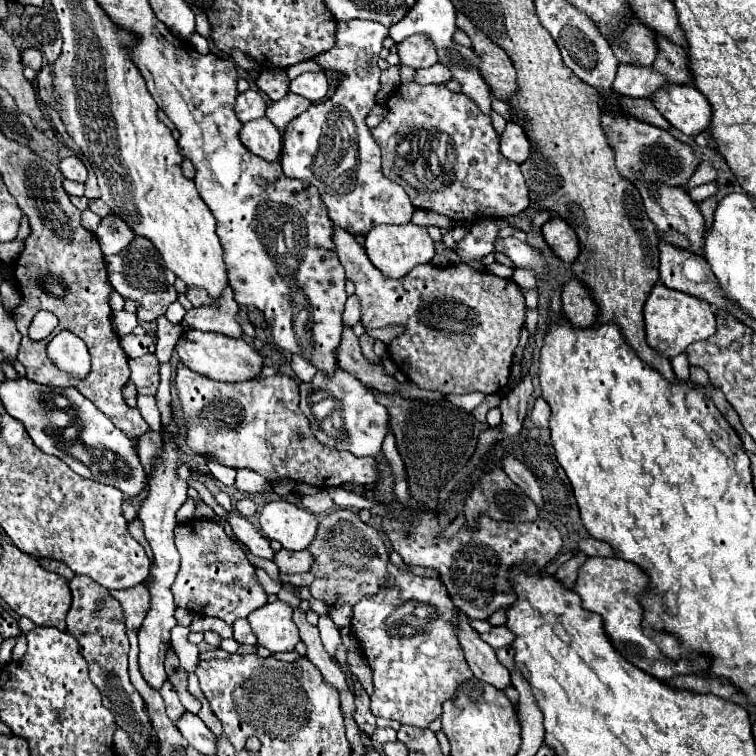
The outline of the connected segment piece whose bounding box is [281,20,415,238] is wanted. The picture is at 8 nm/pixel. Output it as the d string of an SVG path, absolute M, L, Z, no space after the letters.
M339 20L335 46L313 58L321 72L335 72L339 76L337 90L329 100L311 104L283 132L281 166L285 176L317 186L333 224L357 238L379 224L407 224L415 210L403 186L383 176L381 150L365 124L365 118L377 104L375 94L381 90L377 62L387 34L389 28L379 22Z

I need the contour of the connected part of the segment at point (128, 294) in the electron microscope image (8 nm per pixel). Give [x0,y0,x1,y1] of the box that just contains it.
[105,236,177,322]

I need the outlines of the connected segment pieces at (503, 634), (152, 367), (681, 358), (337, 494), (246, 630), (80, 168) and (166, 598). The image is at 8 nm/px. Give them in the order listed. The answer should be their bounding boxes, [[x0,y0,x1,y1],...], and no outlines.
[[483,626,513,648],[129,352,159,396],[671,354,689,380],[326,487,374,509],[233,618,257,644],[59,156,87,182],[139,420,187,690]]

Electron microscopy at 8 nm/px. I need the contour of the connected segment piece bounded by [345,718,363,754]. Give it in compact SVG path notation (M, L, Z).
M345 718L345 726L347 726L347 740L349 740L353 752L361 752L361 754L363 754L363 744L359 742L357 724L355 724L355 722L347 722L347 718Z

